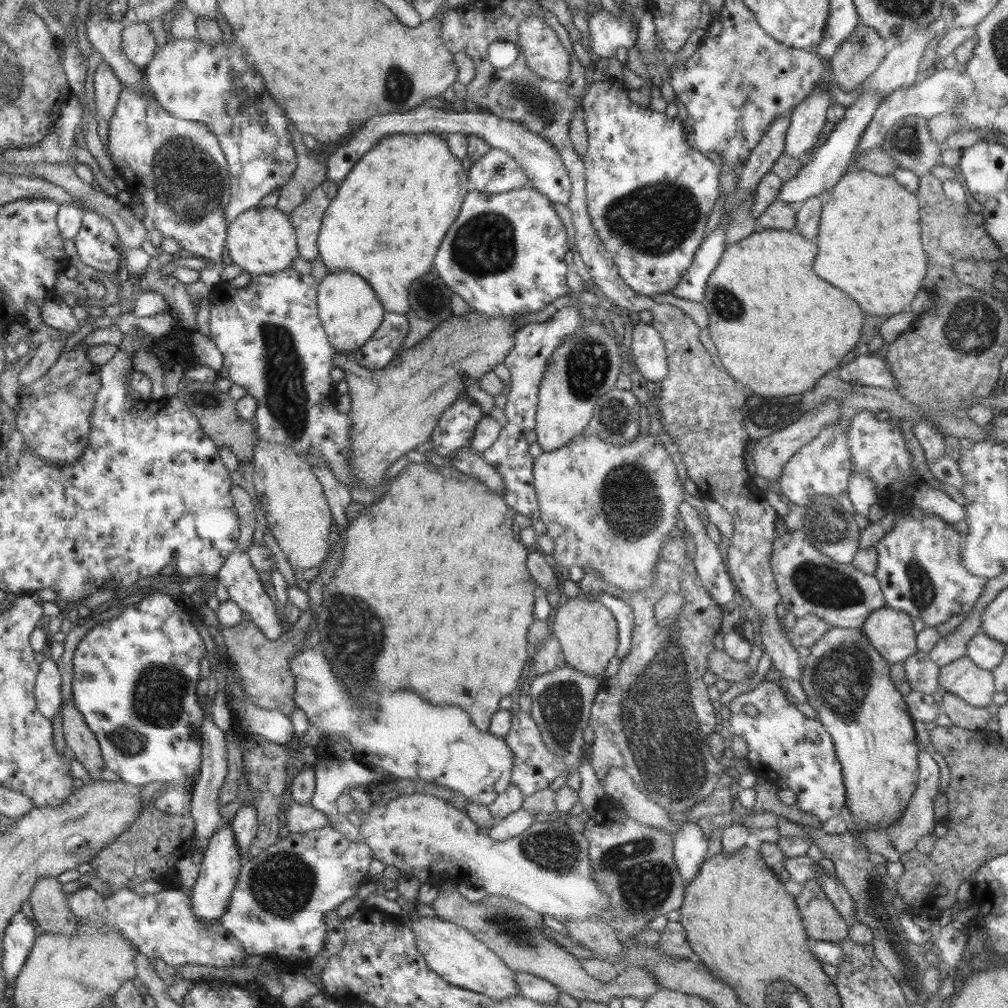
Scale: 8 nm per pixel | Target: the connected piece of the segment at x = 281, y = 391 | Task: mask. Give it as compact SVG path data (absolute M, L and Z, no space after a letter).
M292 267L280 270L270 274L251 274L251 283L245 288L237 288L230 284L228 281L221 281L216 285L210 294L210 325L212 339L215 341L217 349L223 354L224 368L228 371L228 379L237 386L240 386L246 390L247 394L253 396L257 400L257 409L253 421L257 426L257 436L259 440L265 440L266 442L277 442L277 444L285 444L289 446L298 456L305 457L309 452L316 458L325 458L327 465L332 471L332 474L336 477L336 480L340 481L349 491L352 488L357 487L357 478L353 475L353 468L349 463L349 456L351 456L351 430L352 421L351 417L347 414L342 414L336 410L335 404L339 399L339 395L336 391L336 383L332 380L330 371L335 368L333 364L333 358L338 355L344 357L350 356L351 352L341 352L336 350L330 344L321 320L319 319L319 312L317 309L317 288L319 283L314 281L314 277L311 274L301 274Z

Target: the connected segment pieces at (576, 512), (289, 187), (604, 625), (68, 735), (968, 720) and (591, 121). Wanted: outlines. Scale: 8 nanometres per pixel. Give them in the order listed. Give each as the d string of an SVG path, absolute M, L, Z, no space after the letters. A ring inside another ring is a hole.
M580 433L573 439L570 439L568 444L551 451L543 451L540 456L533 459L533 485L536 489L538 506L540 507L540 518L544 522L544 526L546 526L546 534L554 541L555 547L551 555L557 564L561 564L567 569L572 568L572 566L583 568L591 566L591 568L595 568L599 572L604 582L618 587L622 591L638 593L638 591L650 589L654 585L655 566L658 562L661 548L664 541L670 537L670 530L674 530L674 526L676 526L676 522L680 518L679 504L684 501L684 497L682 497L684 486L680 479L678 479L676 467L668 453L669 451L664 444L650 434L645 436L640 433L638 436L635 436L633 441L628 441L625 445L617 447L599 436Z
M292 124L288 132L295 145L297 168L290 179L279 192L277 209L290 214L315 186L326 181L326 163L320 162L317 151L308 150L303 144L303 134Z
M578 596L570 598L563 606L558 606L550 622L550 628L554 631L553 637L558 639L561 646L562 653L565 657L565 663L580 671L580 673L587 674L588 676L601 676L602 682L605 677L603 676L606 671L611 658L614 658L617 652L619 637L616 620L612 612L604 607L602 603L590 596Z
M67 700L62 704L62 726L65 743L70 746L72 752L75 754L75 759L81 762L82 766L86 768L90 780L99 780L100 773L105 769L105 762L101 755L101 748L99 747L98 739L96 735L88 729L88 726L84 723L84 717L78 712L73 700Z
M951 692L942 695L941 708L953 725L966 730L985 730L994 715L994 708L969 705Z
M592 76L581 100L581 110L584 112L584 125L586 125L586 133L588 133L588 150L583 154L581 159L585 167L587 209L592 226L596 231L596 236L600 238L606 251L616 263L622 280L632 290L644 296L670 293L692 264L694 255L696 255L698 247L700 247L706 236L704 233L708 216L710 216L712 208L714 208L714 204L717 203L719 198L720 166L714 164L708 159L706 154L699 152L692 146L689 141L688 127L678 120L678 118L670 118L665 113L654 112L650 108L642 107L631 102L628 96L628 89L624 88L622 90L616 82L608 80L606 77Z

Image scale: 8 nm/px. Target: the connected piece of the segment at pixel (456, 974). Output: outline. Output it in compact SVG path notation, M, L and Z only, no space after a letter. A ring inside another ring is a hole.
M410 908L410 922L405 922L414 933L418 950L423 954L427 965L446 982L464 990L485 994L492 1000L503 1000L519 994L515 971L510 970L502 959L478 940L469 930L440 919L415 913Z

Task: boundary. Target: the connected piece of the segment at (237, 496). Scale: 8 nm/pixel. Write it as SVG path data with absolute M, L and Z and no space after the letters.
M236 484L231 486L231 495L239 522L237 548L242 551L247 551L253 545L252 535L258 525L256 512L254 511L254 502L250 495L248 495L248 492Z

